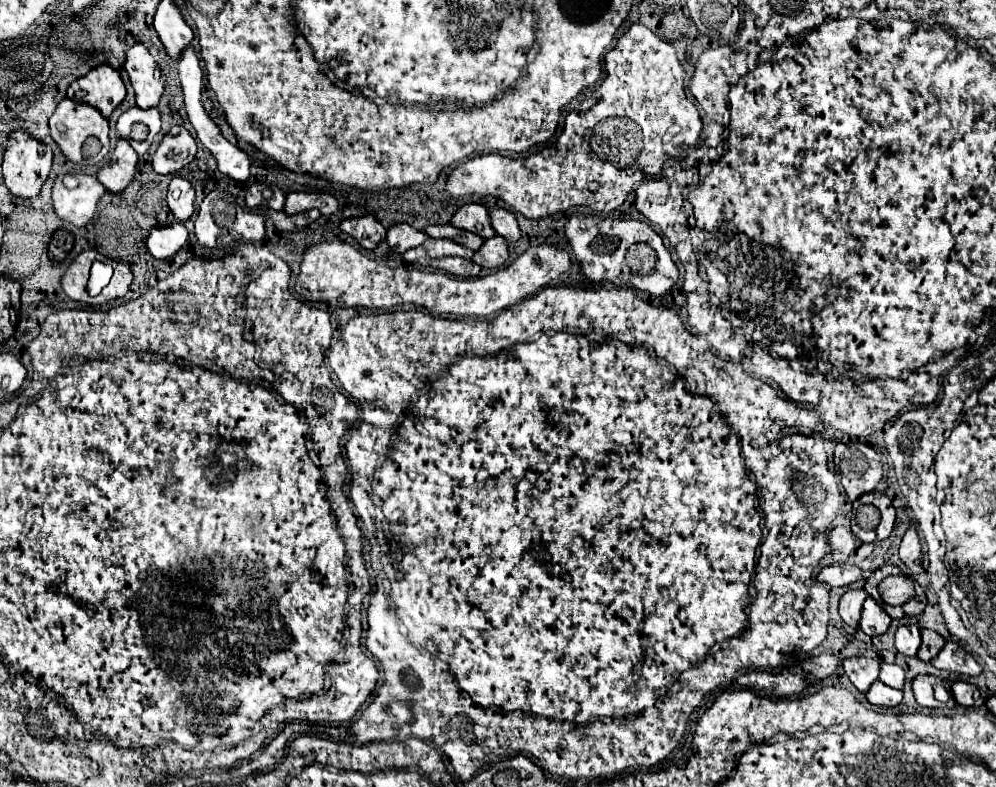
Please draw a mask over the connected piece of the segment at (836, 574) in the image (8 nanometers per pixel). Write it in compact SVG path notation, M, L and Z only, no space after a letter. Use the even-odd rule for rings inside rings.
M827 565L819 571L817 579L831 587L847 587L861 579L861 569L857 565Z

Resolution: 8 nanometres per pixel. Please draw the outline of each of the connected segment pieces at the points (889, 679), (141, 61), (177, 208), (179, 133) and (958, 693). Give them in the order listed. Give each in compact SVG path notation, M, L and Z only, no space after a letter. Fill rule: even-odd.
M881 663L879 679L881 679L885 685L893 687L893 689L903 689L903 683L905 683L905 671L903 671L899 665Z
M133 45L125 55L125 71L135 89L135 99L141 109L157 107L165 89L165 77L143 45Z
M181 177L171 179L167 205L179 221L187 221L193 215L193 201L195 201L195 189L191 187L191 183Z
M175 125L163 137L159 149L153 155L151 165L161 175L175 175L195 159L195 153L197 143L191 133L185 127Z
M959 681L959 683L953 683L953 685L951 685L951 693L953 693L955 701L957 701L959 705L963 705L963 707L975 705L975 691L977 691L977 687L971 685L971 683Z

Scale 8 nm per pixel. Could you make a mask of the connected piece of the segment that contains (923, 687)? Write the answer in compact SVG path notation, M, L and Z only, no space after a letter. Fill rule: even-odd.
M933 675L917 677L913 681L913 693L915 693L917 703L923 705L923 707L931 707L931 709L951 709L951 707L955 707L953 699L949 699L947 703L935 699L935 685L937 683L943 683L943 681L939 677L933 677Z

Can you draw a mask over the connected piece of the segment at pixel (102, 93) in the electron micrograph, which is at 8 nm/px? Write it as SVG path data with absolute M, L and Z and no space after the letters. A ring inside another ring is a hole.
M99 65L85 77L73 81L67 89L67 97L77 103L87 103L99 109L103 117L109 117L113 109L125 99L125 85L117 69Z

